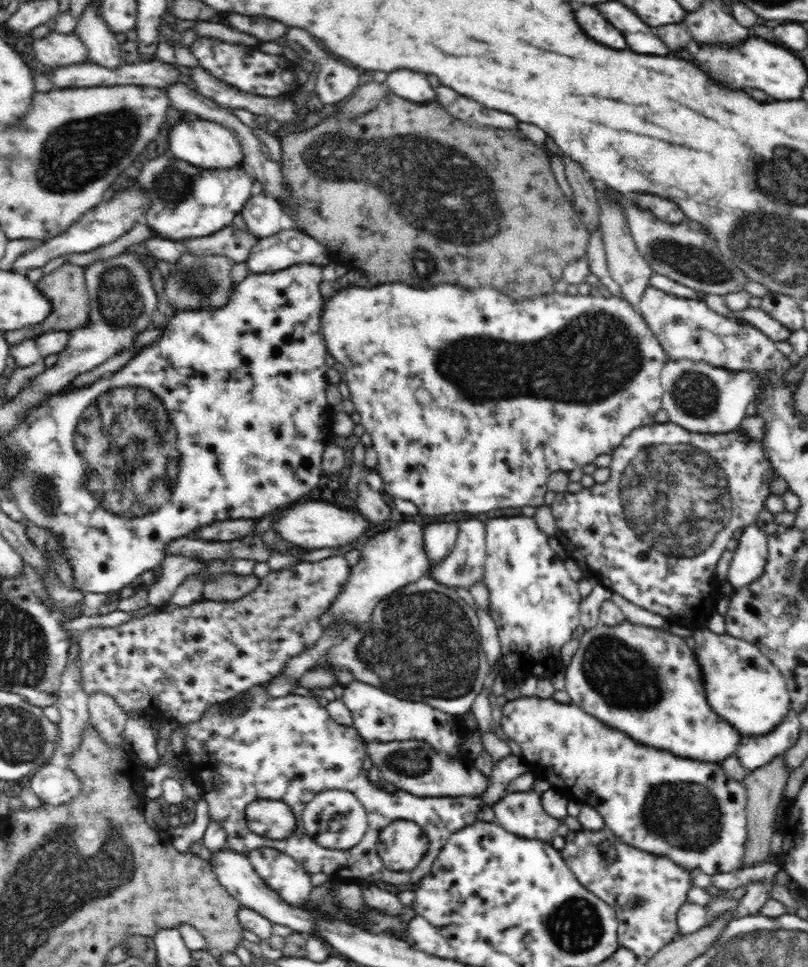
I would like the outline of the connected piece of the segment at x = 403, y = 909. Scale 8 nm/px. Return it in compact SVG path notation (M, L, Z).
M362 881L358 885L361 888L365 904L369 907L378 909L382 913L399 916L406 924L417 915L411 905L402 904L397 895L380 889L376 884Z

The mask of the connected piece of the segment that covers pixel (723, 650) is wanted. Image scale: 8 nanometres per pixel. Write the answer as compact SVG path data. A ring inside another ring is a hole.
M701 627L693 631L695 640L694 654L700 665L704 679L704 693L712 710L724 721L734 726L740 736L751 737L768 734L777 728L791 708L791 698L783 674L758 646L740 638L734 638L727 632L718 635L708 628Z

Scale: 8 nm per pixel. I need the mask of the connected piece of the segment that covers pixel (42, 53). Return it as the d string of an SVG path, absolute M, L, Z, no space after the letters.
M52 30L45 37L33 42L35 57L50 68L82 64L89 61L89 54L82 39L74 32L63 34Z

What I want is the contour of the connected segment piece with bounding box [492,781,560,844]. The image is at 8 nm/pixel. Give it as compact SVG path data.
M541 781L536 782L530 791L507 793L504 798L492 806L496 817L494 822L520 838L539 839L551 844L553 835L558 831L560 825L559 820L550 816L543 808L542 794L550 788L551 784L548 781Z

